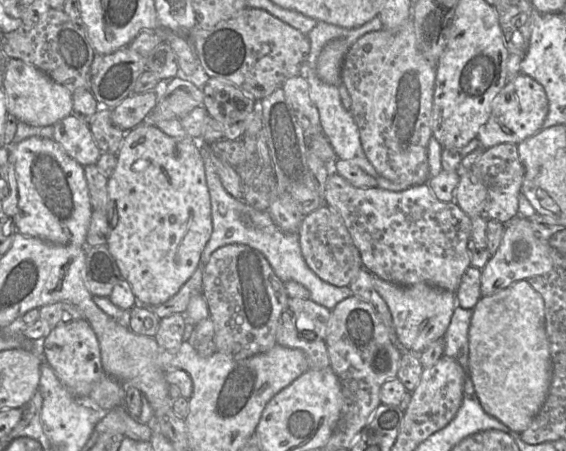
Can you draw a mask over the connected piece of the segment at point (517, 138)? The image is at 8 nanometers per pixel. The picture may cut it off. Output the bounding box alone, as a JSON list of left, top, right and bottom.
[477,73,548,149]

